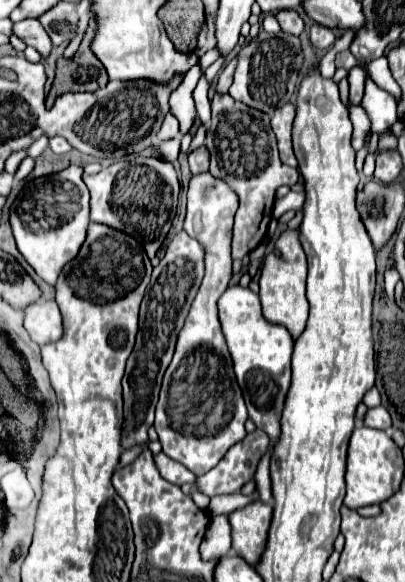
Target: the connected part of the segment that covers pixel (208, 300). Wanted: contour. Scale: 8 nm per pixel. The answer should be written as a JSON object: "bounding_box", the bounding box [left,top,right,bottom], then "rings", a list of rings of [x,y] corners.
{"bounding_box":[154,171,248,475],"rings":[[[210,171],[190,179],[184,231],[204,247],[206,275],[178,335],[174,359],[166,369],[154,429],[160,437],[162,451],[196,475],[204,475],[216,467],[218,459],[246,435],[244,421],[248,419],[248,411],[232,371],[232,357],[228,355],[224,333],[220,333],[216,307],[220,295],[232,281],[232,223],[236,207],[238,199],[232,187],[212,177]]]}

